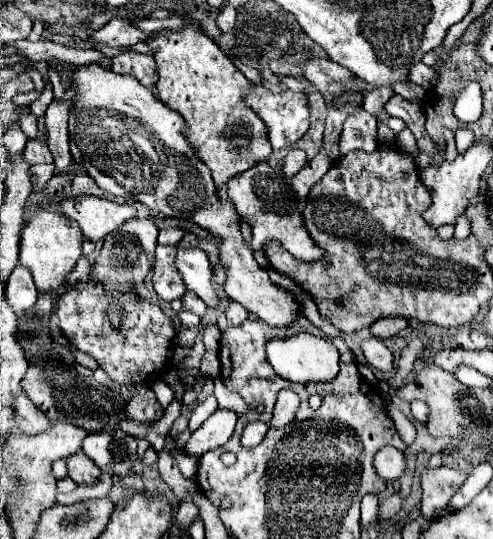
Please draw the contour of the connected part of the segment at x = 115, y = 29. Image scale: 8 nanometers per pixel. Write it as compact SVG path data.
M112 18L112 20L106 22L100 30L96 30L92 38L76 40L76 44L82 46L82 48L98 48L98 46L128 48L128 46L134 46L136 42L142 42L142 38L146 40L148 36L150 36L150 34L144 34L144 32L140 32L138 28L130 26L128 20Z

